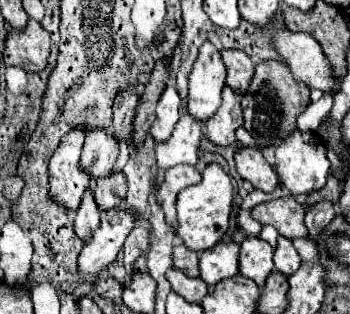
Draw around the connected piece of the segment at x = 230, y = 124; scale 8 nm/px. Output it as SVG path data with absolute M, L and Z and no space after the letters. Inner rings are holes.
M226 85L222 91L222 105L216 111L216 115L212 115L212 119L208 119L208 123L204 123L204 137L208 141L212 141L214 145L220 147L228 147L236 141L234 131L242 125L242 107L240 107L240 99L236 97L236 93Z

